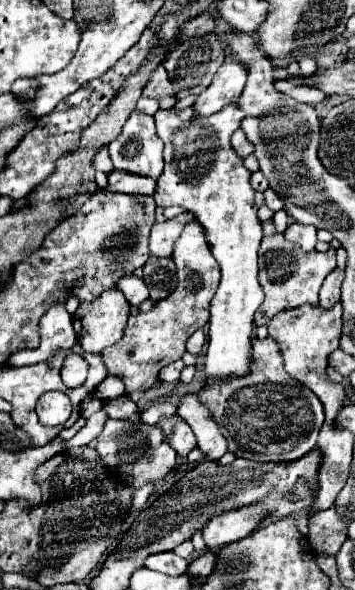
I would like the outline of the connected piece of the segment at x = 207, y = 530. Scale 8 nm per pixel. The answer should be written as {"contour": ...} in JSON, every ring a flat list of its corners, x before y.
{"contour":[[248,506,242,510,230,510,226,514,214,516,202,528,202,538,206,542,206,548,216,550,224,544,246,538,254,528,258,528,264,516,266,516,266,510,254,508,254,506]]}

